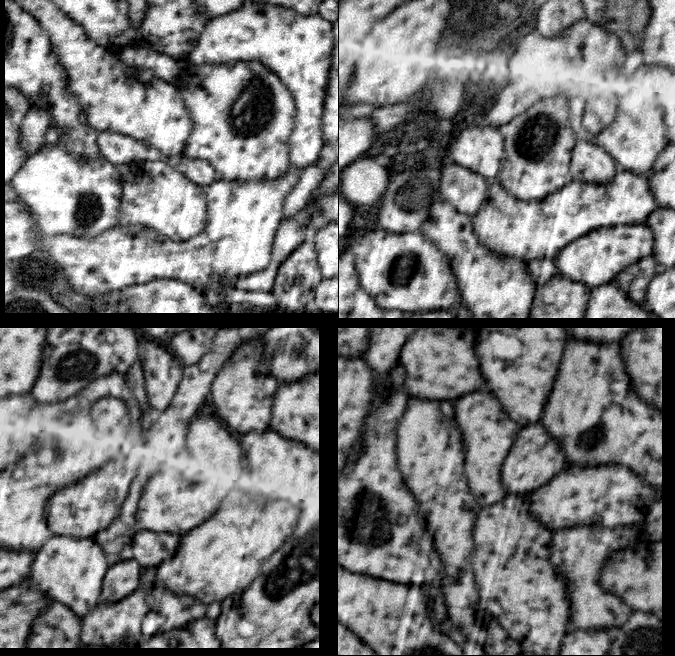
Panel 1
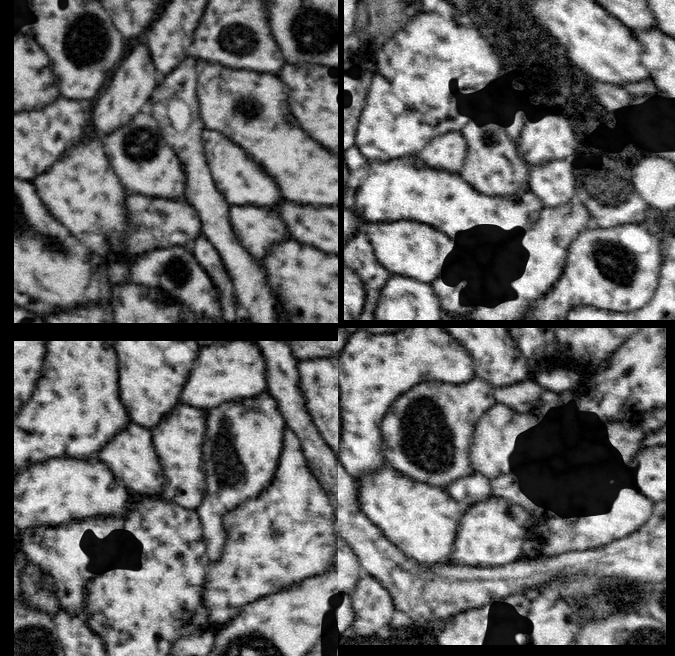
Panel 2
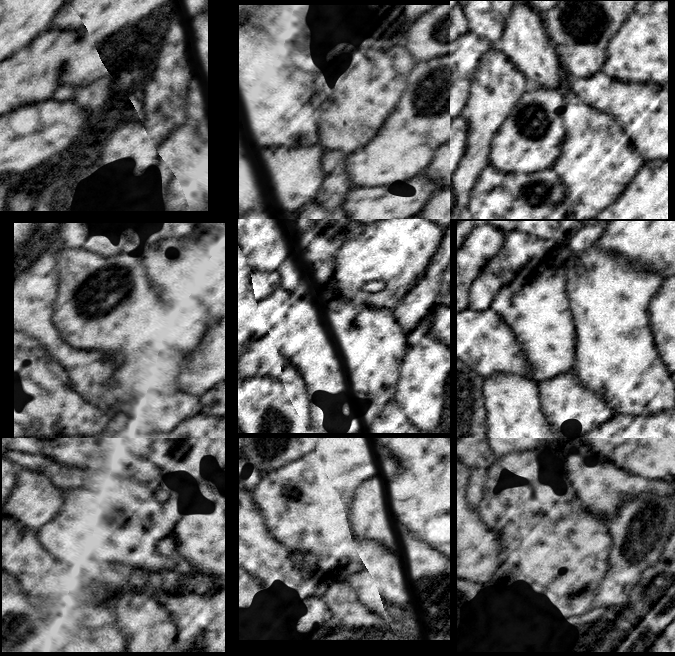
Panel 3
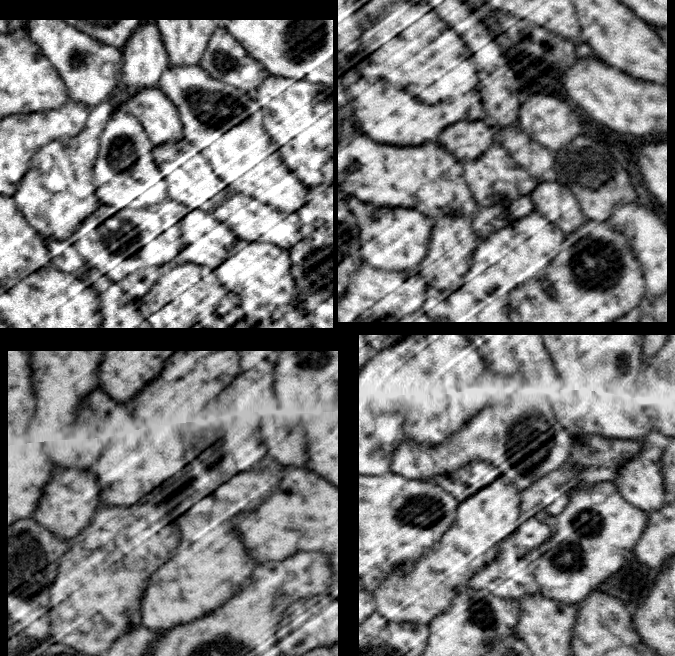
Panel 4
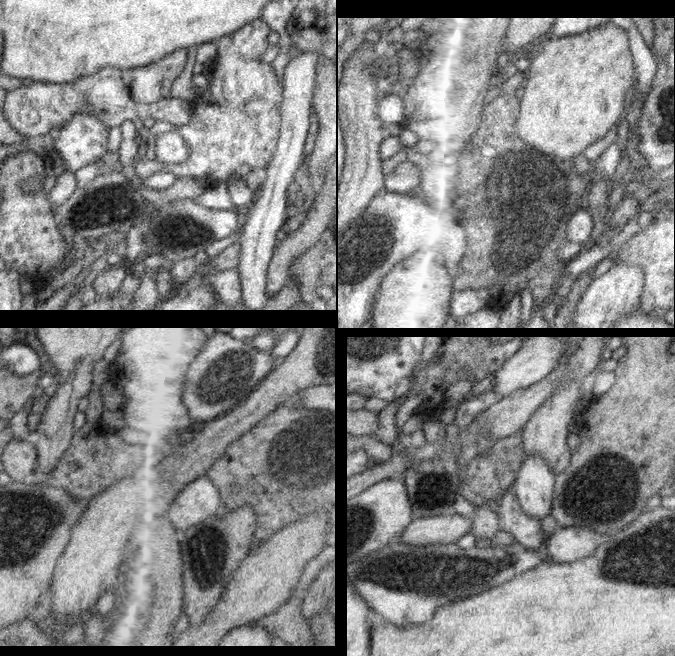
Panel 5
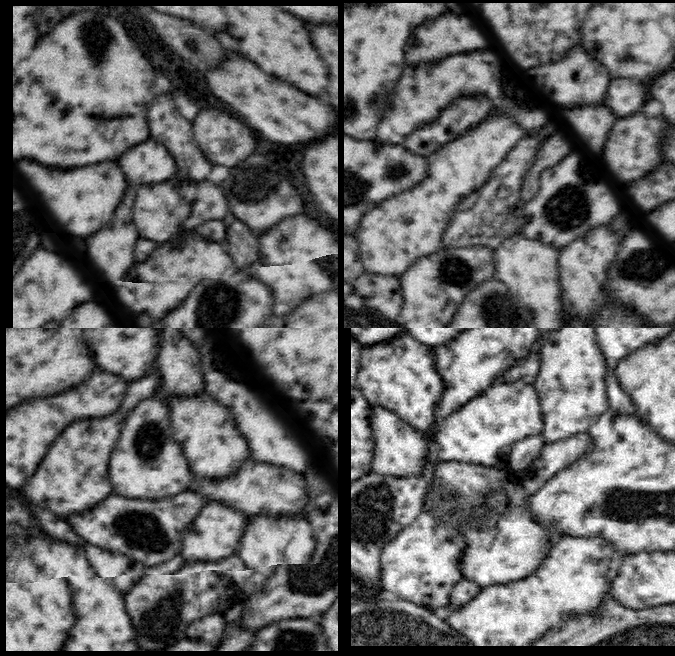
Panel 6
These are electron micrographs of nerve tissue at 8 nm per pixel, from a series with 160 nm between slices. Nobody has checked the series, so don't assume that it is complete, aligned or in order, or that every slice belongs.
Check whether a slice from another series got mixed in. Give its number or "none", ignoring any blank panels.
5

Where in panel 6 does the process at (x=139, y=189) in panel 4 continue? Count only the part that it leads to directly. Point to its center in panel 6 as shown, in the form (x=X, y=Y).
(x=142, y=465)

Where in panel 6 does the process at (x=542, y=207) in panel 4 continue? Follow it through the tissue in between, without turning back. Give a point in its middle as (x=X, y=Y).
(x=242, y=242)

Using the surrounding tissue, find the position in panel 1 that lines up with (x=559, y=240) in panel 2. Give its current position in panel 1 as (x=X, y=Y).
(x=466, y=239)

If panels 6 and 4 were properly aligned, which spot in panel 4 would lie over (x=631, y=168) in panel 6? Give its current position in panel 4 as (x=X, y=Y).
(x=671, y=483)

